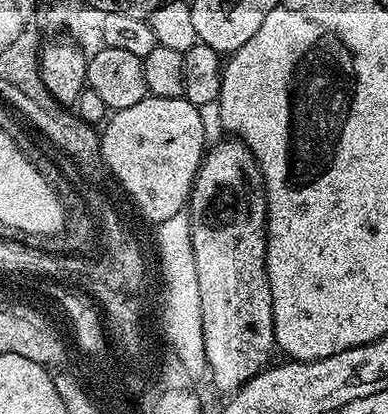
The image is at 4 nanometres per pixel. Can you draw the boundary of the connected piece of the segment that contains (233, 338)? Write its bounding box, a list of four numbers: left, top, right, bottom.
[186,137,277,393]

